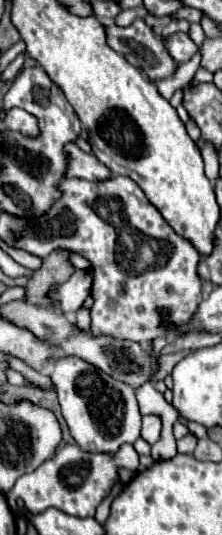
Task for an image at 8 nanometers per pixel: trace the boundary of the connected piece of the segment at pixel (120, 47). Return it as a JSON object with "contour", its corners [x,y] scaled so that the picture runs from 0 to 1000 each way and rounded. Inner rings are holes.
{"contour":[[[617,32],[581,50],[491,43],[473,47],[473,62],[482,84],[545,103],[608,103],[626,125],[671,140],[671,148],[743,148],[788,133],[797,118],[761,107],[743,84],[644,36]]]}

